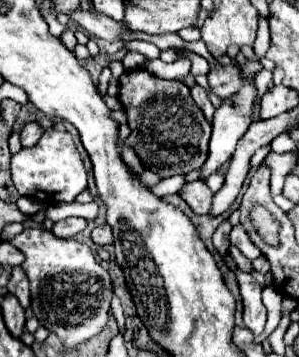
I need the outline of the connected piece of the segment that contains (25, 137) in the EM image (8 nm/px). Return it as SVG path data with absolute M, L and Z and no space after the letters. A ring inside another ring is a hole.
M27 123L23 129L21 129L21 145L23 147L29 147L33 143L37 143L37 139L43 135L43 129L37 125L37 123Z

